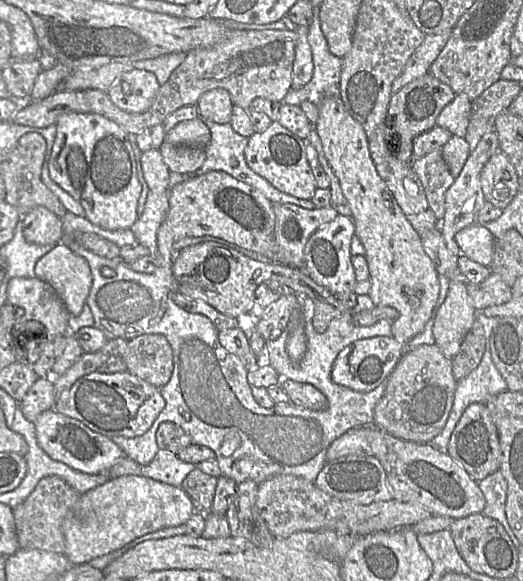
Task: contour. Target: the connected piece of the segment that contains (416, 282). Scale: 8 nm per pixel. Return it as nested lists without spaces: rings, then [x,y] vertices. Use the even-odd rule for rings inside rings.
[[[326,97],[324,98],[320,104],[318,105],[319,109],[319,118],[317,123],[314,126],[314,129],[316,130],[320,141],[321,145],[323,148],[324,155],[330,164],[335,176],[337,177],[342,192],[350,206],[350,209],[352,211],[352,219],[355,222],[355,234],[358,236],[360,241],[362,242],[364,248],[365,248],[365,258],[368,264],[368,269],[369,269],[369,280],[371,282],[371,289],[369,291],[369,297],[371,298],[373,304],[375,307],[384,307],[384,306],[390,306],[395,308],[399,316],[398,318],[392,322],[391,328],[392,328],[392,336],[400,343],[407,344],[412,338],[414,338],[416,335],[418,335],[422,330],[424,329],[425,325],[429,321],[433,308],[436,305],[436,302],[439,297],[440,293],[440,283],[439,283],[439,278],[438,278],[438,273],[429,258],[429,256],[425,253],[422,242],[421,242],[421,237],[419,234],[415,231],[415,229],[412,227],[412,225],[409,223],[407,218],[405,217],[403,211],[399,207],[398,203],[396,202],[395,198],[393,197],[392,193],[388,189],[387,185],[385,182],[381,179],[379,176],[375,165],[373,163],[373,160],[370,156],[369,152],[369,140],[366,135],[365,130],[361,126],[360,123],[358,123],[346,110],[342,100],[340,97]]]

